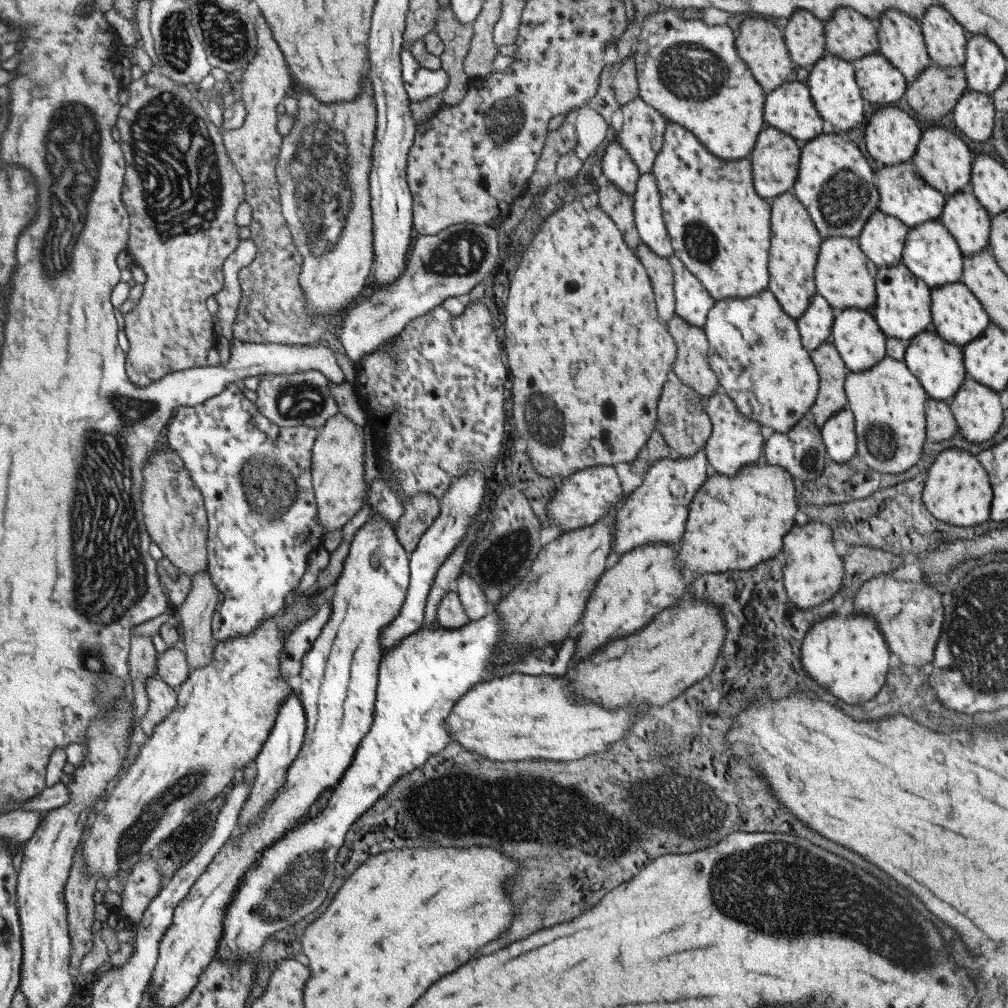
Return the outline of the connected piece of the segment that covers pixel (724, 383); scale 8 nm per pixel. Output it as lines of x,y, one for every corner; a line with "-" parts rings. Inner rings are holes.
769,289
749,297
733,297
715,301
703,326
708,339
708,361
714,369
720,389
732,397
745,418
758,421
761,427
786,432
809,415
819,389
819,374
810,353
801,341
797,319
782,310

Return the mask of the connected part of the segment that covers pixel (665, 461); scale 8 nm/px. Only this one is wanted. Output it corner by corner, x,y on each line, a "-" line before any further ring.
704,450
690,457
670,456
654,461
654,464
644,474
644,484
636,488
627,497
622,508
614,511
616,517
616,532
614,546
609,558
611,562
634,548
650,543
679,542
686,532
689,506
697,490
708,479
708,457

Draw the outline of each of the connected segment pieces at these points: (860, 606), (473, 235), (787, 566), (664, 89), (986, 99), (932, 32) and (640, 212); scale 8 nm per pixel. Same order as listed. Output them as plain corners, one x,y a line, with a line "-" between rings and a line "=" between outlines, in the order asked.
892,572
882,573
866,581
854,596
852,613
872,615
888,643
890,654
900,659
902,666
916,670
934,658
934,648
942,634
944,608
942,594
929,586
927,579
920,582
906,582
894,578
=
452,224
438,234
417,237
402,277
356,300
344,316
338,338
350,360
357,362
370,351
376,351
412,319
428,313
450,296
467,297
480,281
492,276
500,250
499,228
493,224
=
814,520
803,526
794,524
783,538
782,552
785,556
782,568
784,589
796,606
810,608
820,605
840,590
844,580
844,562
834,549
834,536
830,525
=
672,10
650,14
644,18
631,56
636,63
639,96
661,112
669,122
690,130
708,148
708,152
718,158
744,158
752,152
760,130
764,128
762,106
766,96
760,84
752,78
746,64
742,68
742,60
736,54
732,28
706,26
700,19
684,19
676,16
=
966,90
954,107
954,124
968,138
988,142
992,136
995,106
990,93
=
930,6
922,16
922,34
931,62
941,68
955,68
966,62
968,40
964,27
942,6
=
652,171
638,177
632,205
641,242
648,245
656,255
669,258
673,248
662,216
660,189

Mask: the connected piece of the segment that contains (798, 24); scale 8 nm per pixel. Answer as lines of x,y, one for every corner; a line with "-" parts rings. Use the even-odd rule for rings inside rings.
796,10
790,16
784,42
795,66
813,65
827,52
824,24
806,10

